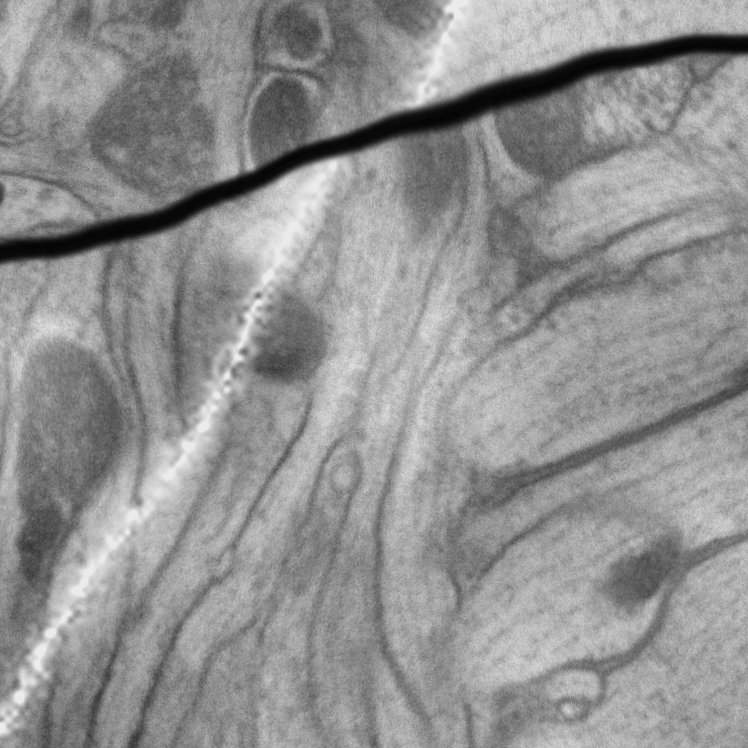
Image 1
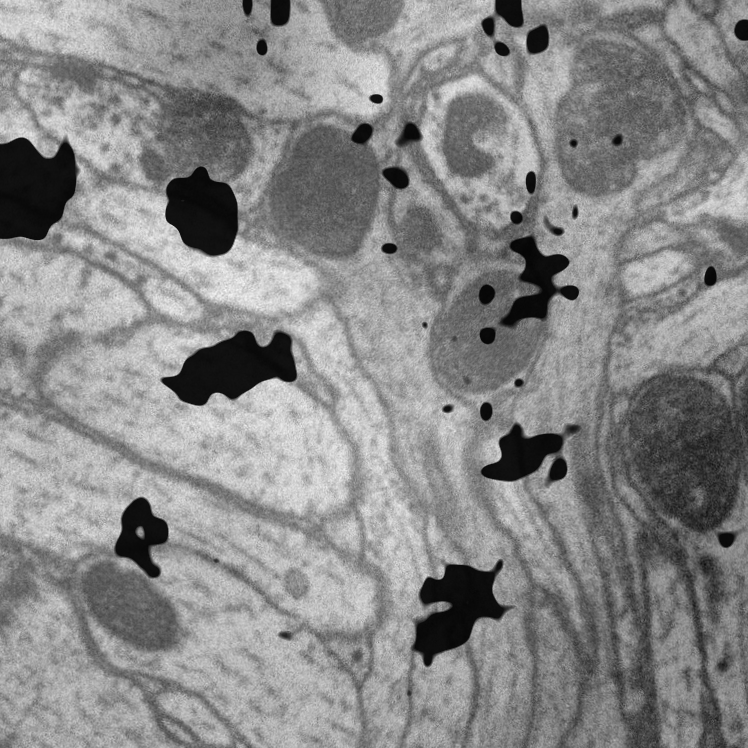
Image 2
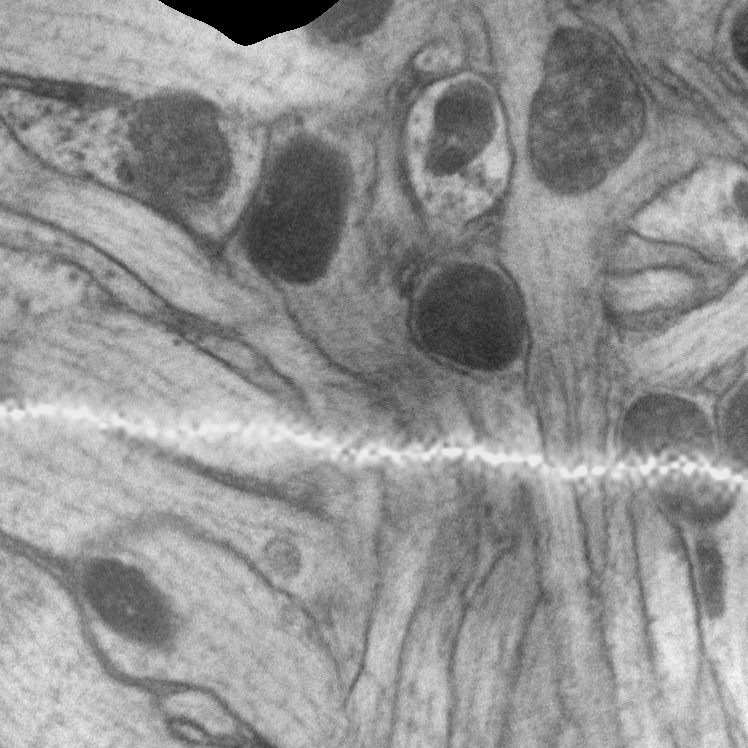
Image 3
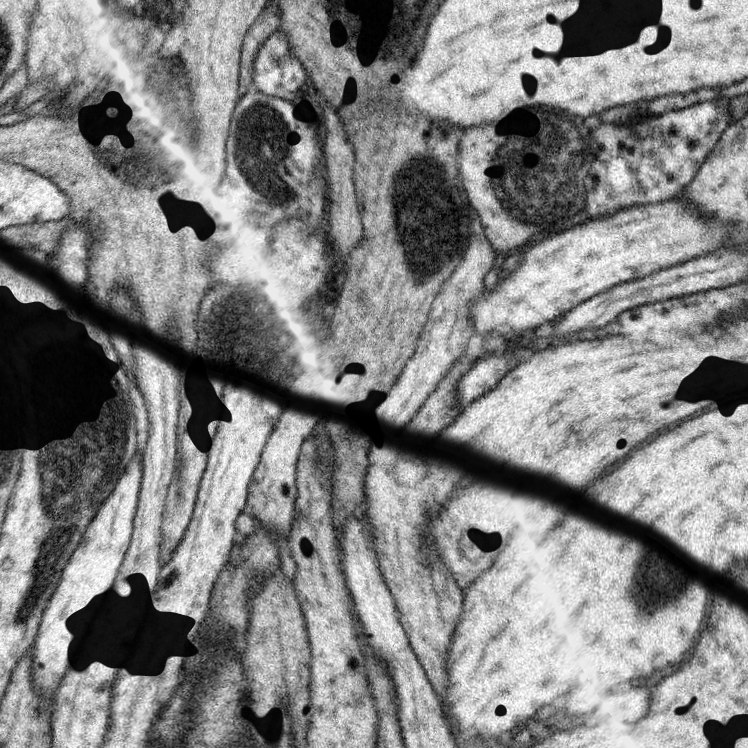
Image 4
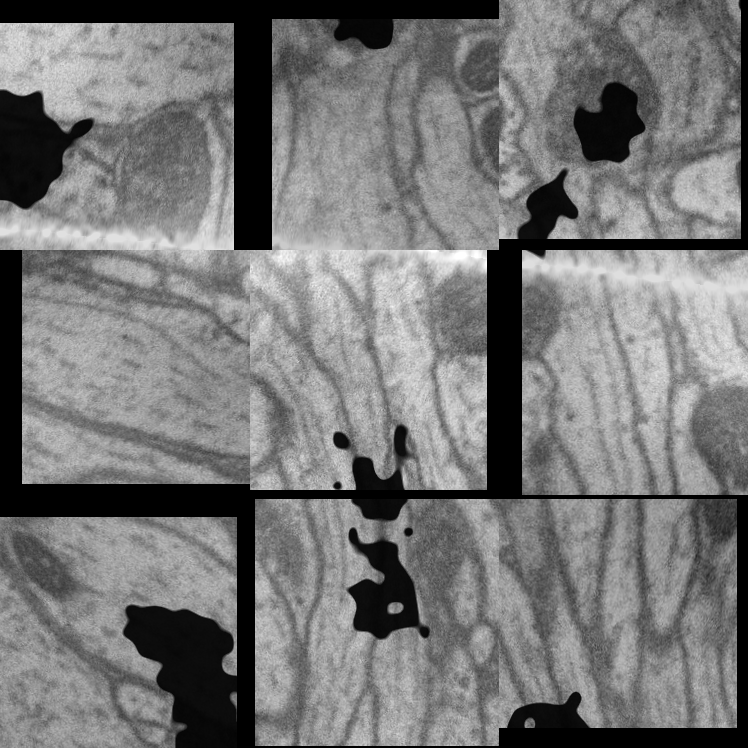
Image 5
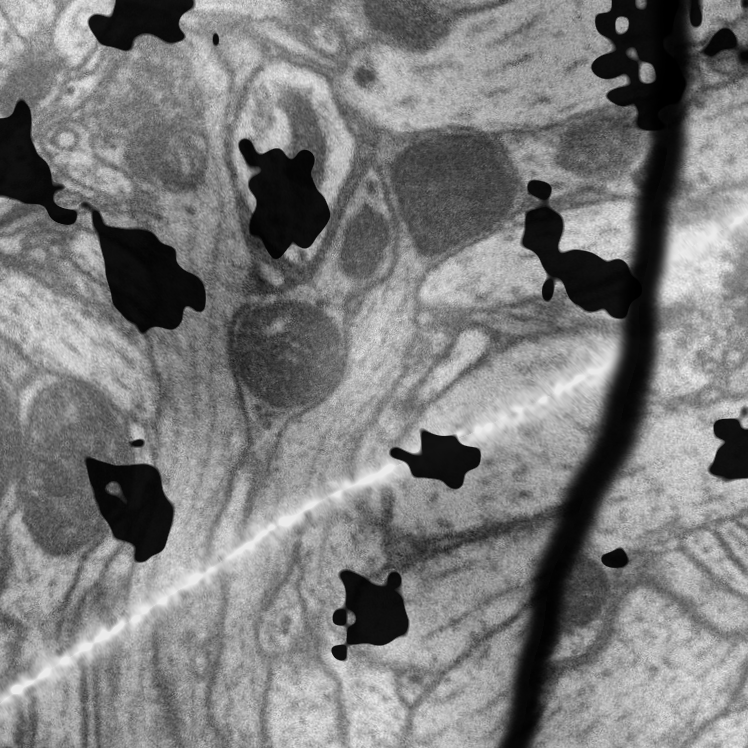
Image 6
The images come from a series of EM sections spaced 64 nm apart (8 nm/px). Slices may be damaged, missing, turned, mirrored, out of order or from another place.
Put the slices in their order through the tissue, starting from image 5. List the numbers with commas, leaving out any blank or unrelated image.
5, 1, 4, 3, 2, 6

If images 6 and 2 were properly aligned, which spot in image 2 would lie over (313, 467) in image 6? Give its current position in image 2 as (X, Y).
(437, 462)

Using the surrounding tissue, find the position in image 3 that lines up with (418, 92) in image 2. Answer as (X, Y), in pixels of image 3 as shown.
(406, 93)

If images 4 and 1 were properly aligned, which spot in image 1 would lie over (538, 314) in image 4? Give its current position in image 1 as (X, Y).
(554, 263)

